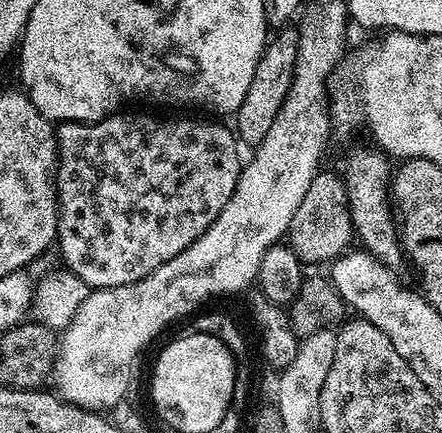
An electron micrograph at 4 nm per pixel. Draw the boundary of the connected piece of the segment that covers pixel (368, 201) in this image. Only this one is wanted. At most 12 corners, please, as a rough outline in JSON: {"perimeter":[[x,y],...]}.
{"perimeter":[[354,150],[344,181],[361,249],[404,262],[390,201],[392,162]]}

